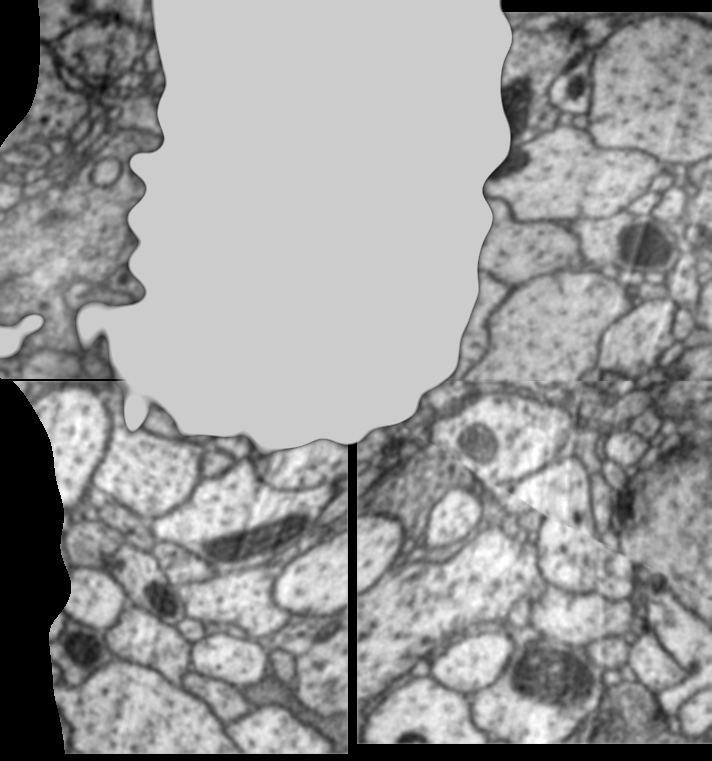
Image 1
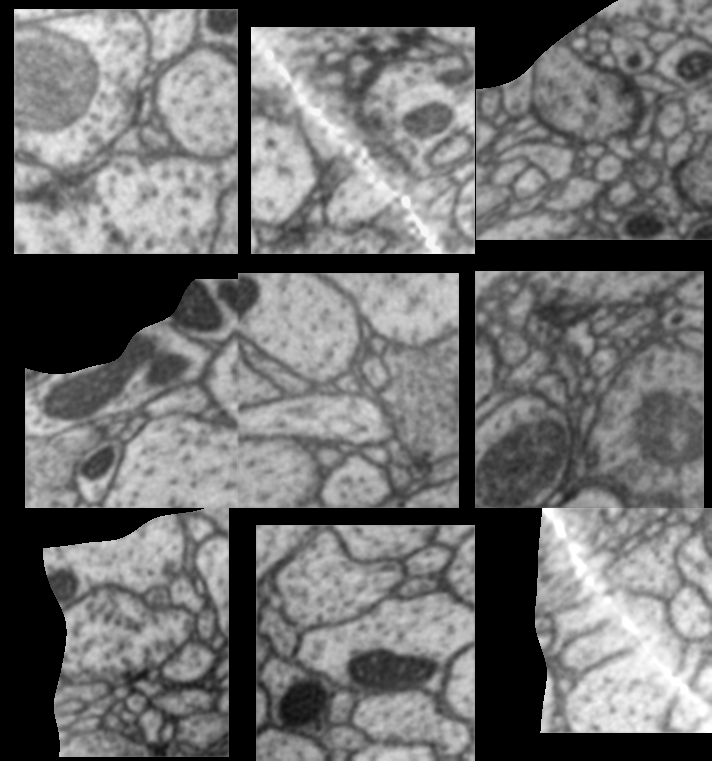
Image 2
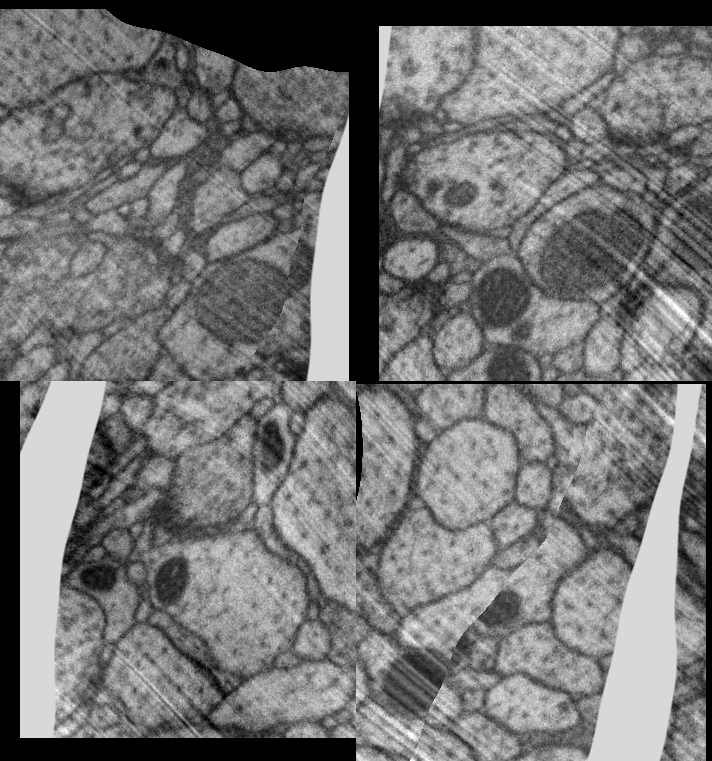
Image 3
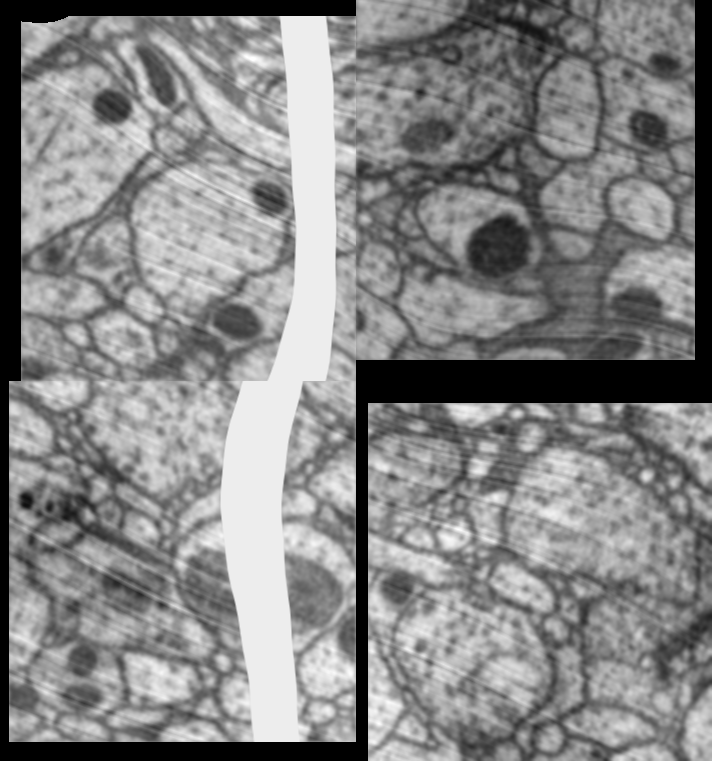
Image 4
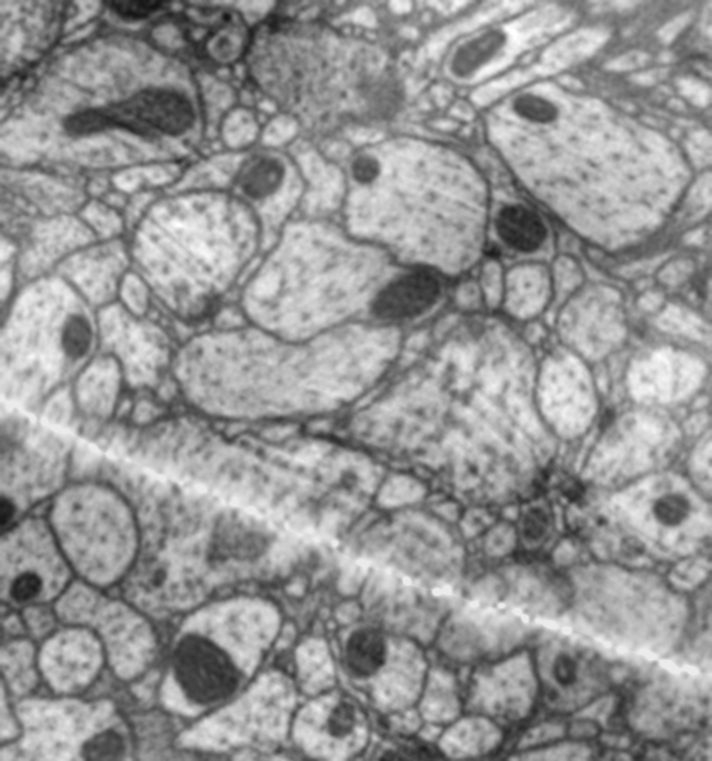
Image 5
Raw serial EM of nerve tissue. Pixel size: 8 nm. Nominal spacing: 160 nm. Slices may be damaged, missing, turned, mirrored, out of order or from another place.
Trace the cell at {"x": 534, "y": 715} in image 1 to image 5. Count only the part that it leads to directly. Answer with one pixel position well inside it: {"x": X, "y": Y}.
{"x": 334, "y": 728}

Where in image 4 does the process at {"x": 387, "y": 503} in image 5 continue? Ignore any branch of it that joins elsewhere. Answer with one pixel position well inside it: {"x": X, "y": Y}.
{"x": 292, "y": 503}

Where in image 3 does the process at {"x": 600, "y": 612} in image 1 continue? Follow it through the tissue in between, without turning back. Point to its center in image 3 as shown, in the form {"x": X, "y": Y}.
{"x": 511, "y": 312}

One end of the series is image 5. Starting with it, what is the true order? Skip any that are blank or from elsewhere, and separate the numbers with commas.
5, 4, 3, 2, 1

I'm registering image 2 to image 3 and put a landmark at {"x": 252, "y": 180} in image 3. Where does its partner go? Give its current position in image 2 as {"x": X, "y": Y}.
{"x": 522, "y": 188}

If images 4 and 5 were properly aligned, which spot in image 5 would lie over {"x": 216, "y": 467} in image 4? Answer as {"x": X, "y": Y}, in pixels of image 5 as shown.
{"x": 443, "y": 467}

